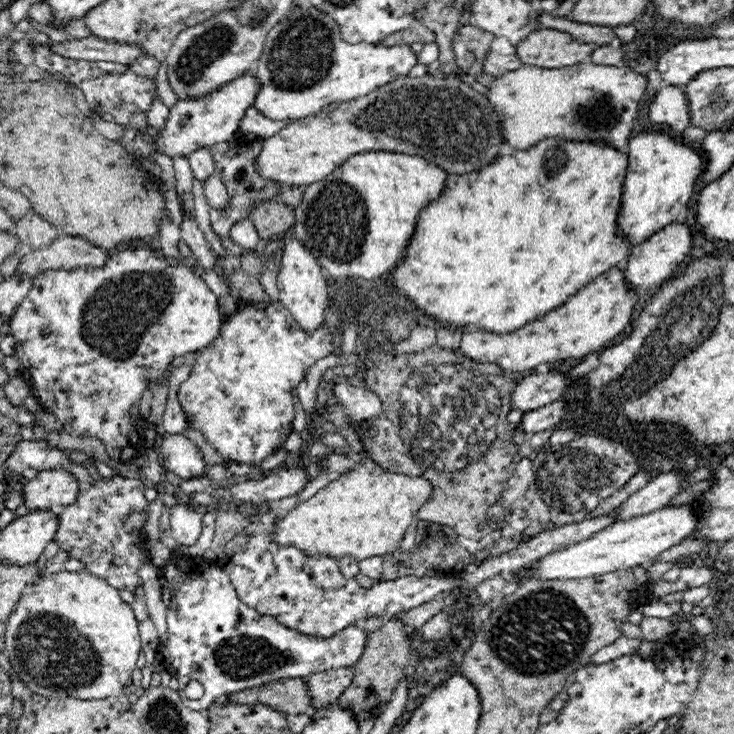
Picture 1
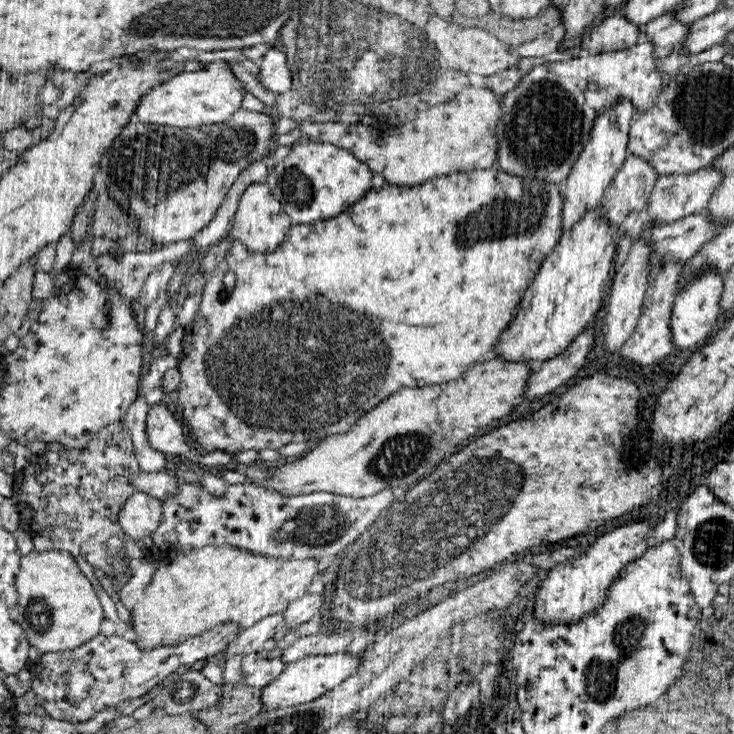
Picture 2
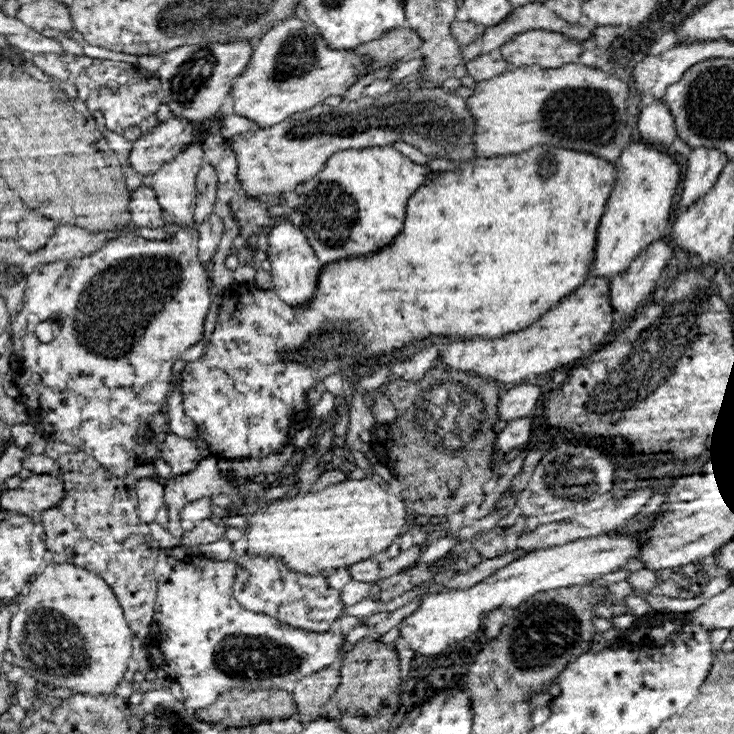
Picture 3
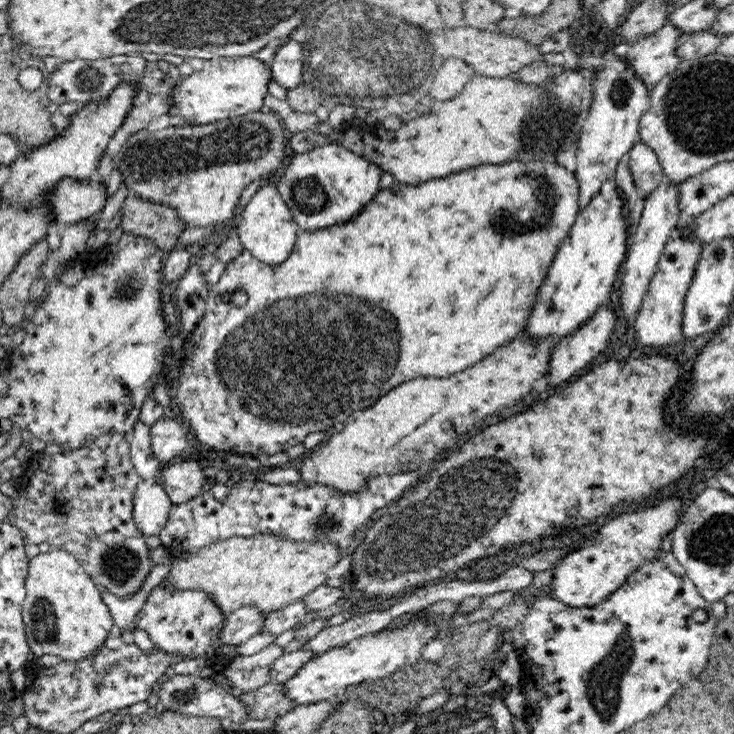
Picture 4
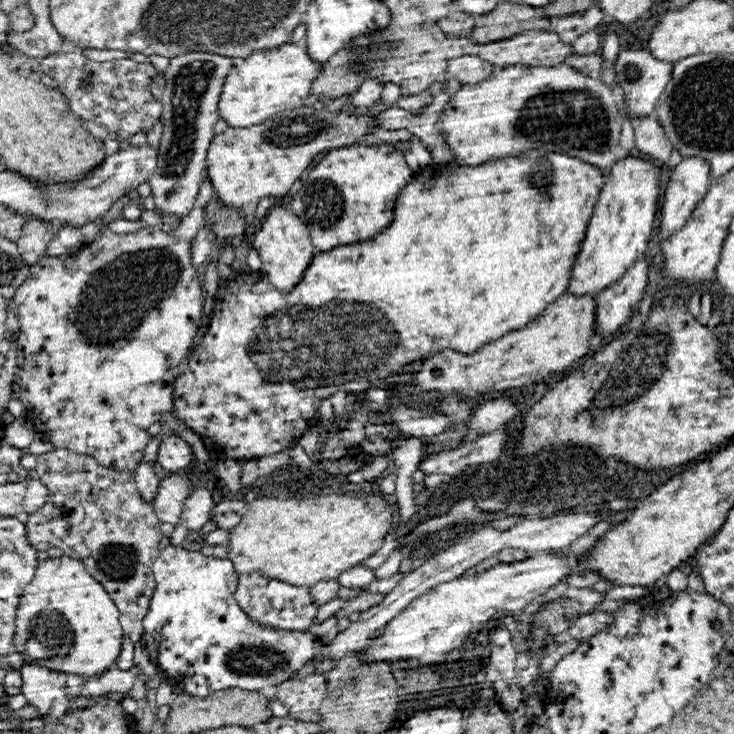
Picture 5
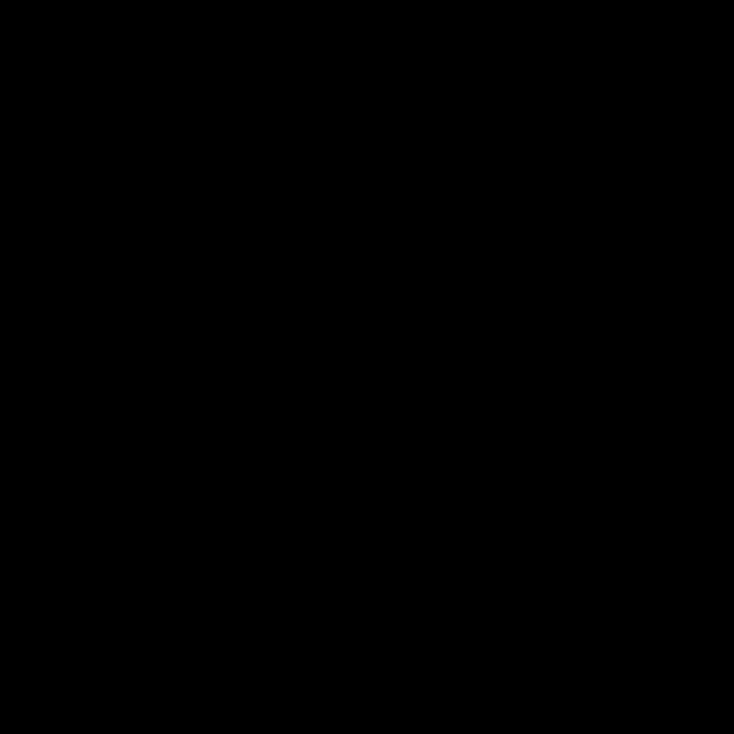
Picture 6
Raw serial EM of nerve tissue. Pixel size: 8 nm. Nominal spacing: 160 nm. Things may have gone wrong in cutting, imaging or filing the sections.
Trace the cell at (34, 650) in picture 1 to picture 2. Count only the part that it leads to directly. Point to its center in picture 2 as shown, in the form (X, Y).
(59, 609)

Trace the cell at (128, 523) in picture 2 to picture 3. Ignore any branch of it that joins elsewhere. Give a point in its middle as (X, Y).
(206, 481)

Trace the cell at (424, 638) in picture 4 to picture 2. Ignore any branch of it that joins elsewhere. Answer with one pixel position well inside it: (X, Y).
(303, 681)

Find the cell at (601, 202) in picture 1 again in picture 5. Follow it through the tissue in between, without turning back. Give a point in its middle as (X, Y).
(474, 253)

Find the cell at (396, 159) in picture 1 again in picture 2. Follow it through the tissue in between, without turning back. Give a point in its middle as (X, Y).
(317, 181)

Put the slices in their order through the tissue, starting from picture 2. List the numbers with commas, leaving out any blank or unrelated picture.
2, 4, 5, 3, 1

